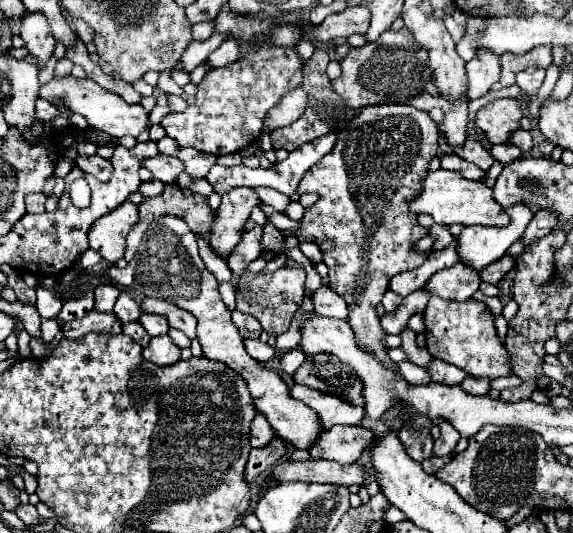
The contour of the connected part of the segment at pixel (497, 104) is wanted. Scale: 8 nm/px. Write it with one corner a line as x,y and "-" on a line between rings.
495,99
475,115
475,125
489,139
491,145
507,143
509,135
519,129
519,119
523,117
523,109
517,99

